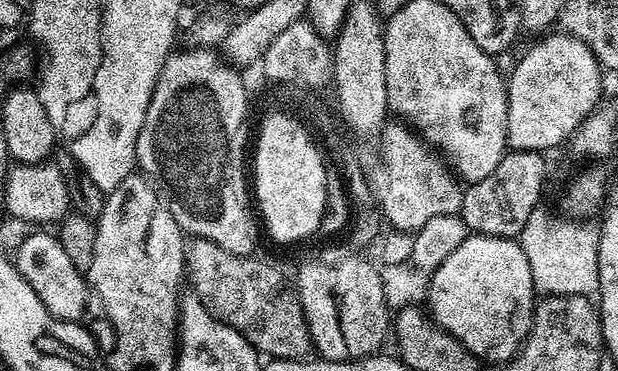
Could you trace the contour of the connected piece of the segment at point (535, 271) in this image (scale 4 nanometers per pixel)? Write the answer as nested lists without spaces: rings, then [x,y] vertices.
[[[531,213],[527,225],[522,229],[519,242],[527,254],[527,261],[531,266],[533,287],[536,292],[543,295],[583,295],[596,294],[598,289],[598,275],[594,271],[595,253],[598,243],[599,228],[593,221],[595,219],[581,219],[585,223],[561,223],[549,219],[545,213]]]

